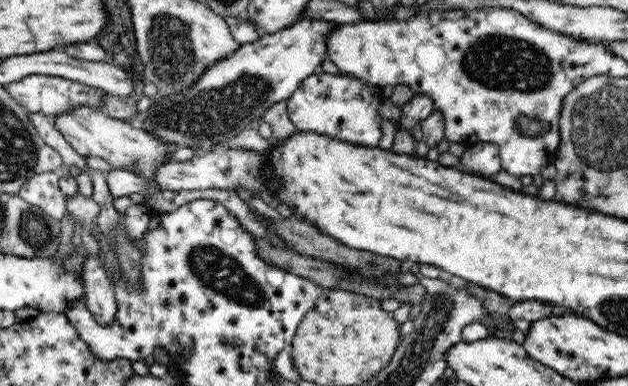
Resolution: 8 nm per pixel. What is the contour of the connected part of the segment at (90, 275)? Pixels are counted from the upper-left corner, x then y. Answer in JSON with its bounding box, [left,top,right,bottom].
[80,255,117,325]

